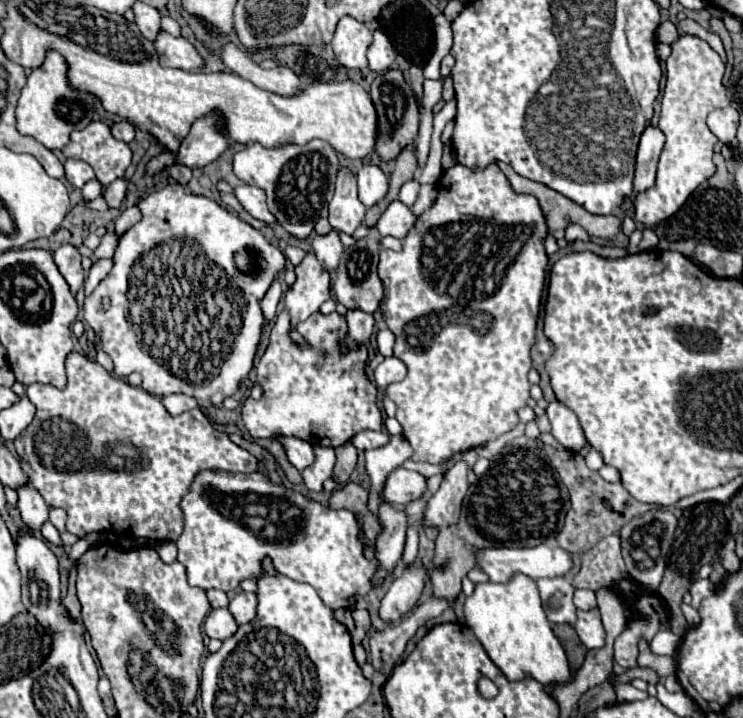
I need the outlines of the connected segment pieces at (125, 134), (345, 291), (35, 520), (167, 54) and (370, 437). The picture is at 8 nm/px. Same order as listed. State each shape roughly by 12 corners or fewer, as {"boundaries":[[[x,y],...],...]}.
{"boundaries":[[[127,120],[115,122],[111,134],[129,144],[135,138],[135,126]],[[381,236],[345,248],[333,292],[347,310],[373,314],[383,298]],[[25,484],[19,494],[19,514],[29,532],[47,522],[49,506]],[[161,32],[153,42],[165,68],[197,70],[205,60],[185,40]],[[361,430],[351,438],[357,450],[371,450],[389,442],[387,432]]]}

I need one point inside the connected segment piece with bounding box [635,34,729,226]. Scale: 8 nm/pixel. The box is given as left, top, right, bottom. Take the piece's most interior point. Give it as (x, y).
(694, 70)

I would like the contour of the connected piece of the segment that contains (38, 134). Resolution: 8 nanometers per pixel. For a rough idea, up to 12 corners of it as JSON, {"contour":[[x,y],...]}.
{"contour":[[51,50],[17,102],[17,132],[63,150],[93,120]]}

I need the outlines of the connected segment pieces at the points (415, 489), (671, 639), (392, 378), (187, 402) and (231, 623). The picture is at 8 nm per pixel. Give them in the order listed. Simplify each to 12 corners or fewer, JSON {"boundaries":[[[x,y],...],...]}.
{"boundaries":[[[397,468],[387,476],[381,496],[393,506],[417,500],[425,476]],[[659,630],[649,642],[653,654],[675,656],[677,636]],[[395,356],[375,368],[381,388],[403,380],[405,364]],[[185,394],[163,396],[171,416],[197,408],[197,400]],[[213,608],[203,624],[209,638],[225,640],[239,626],[227,608]]]}

